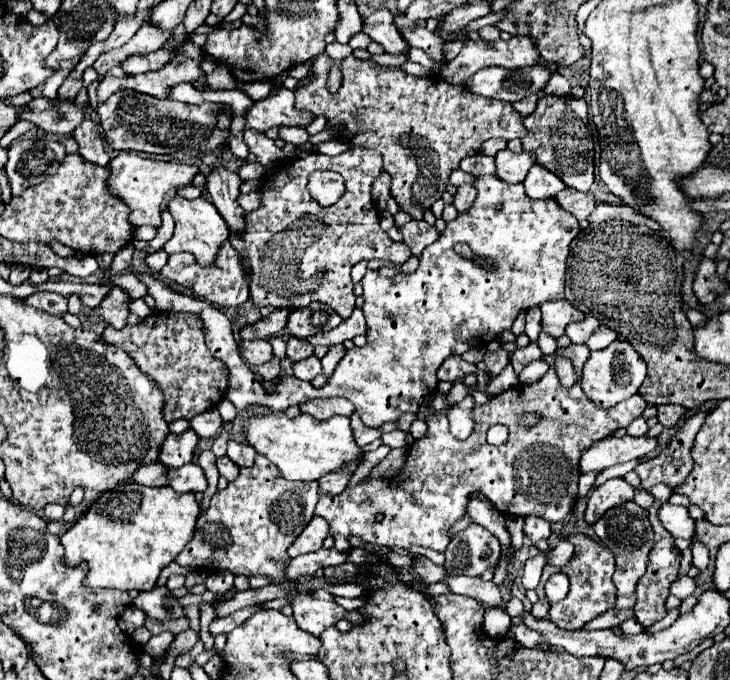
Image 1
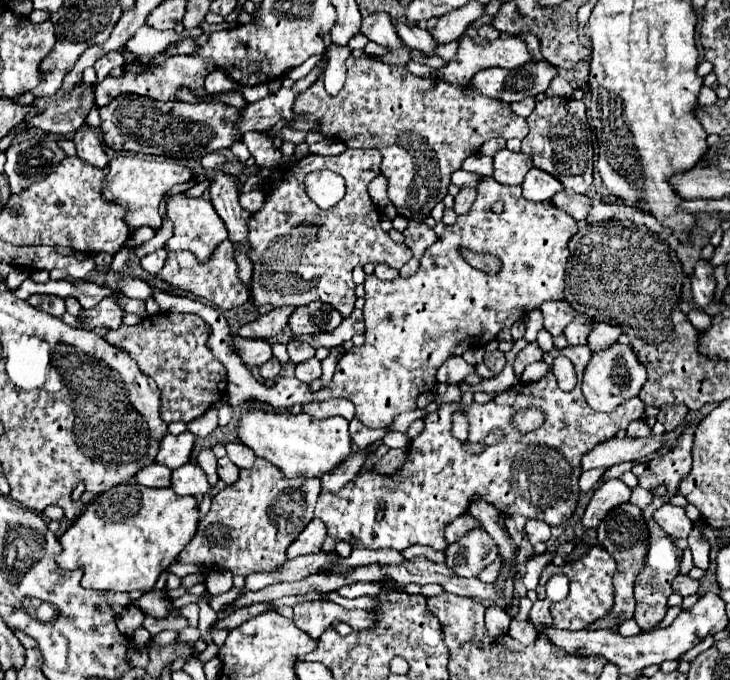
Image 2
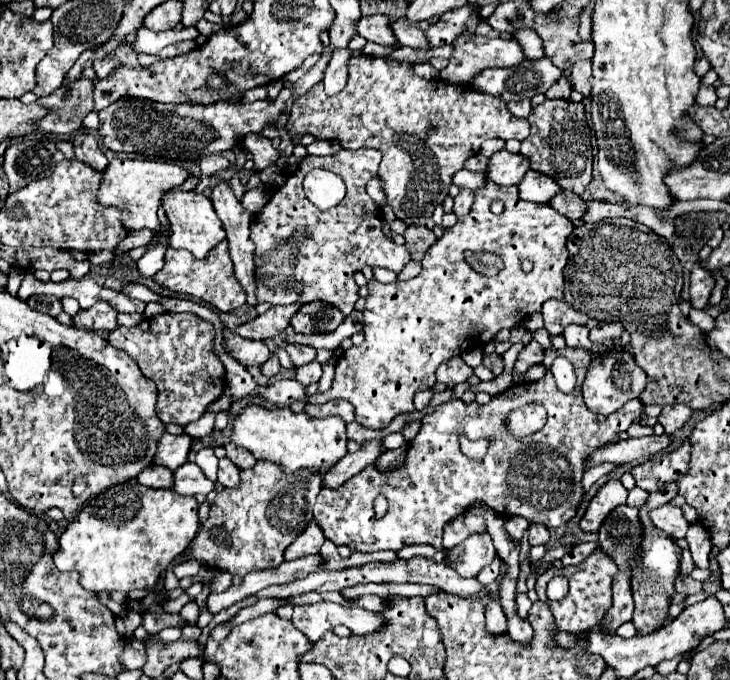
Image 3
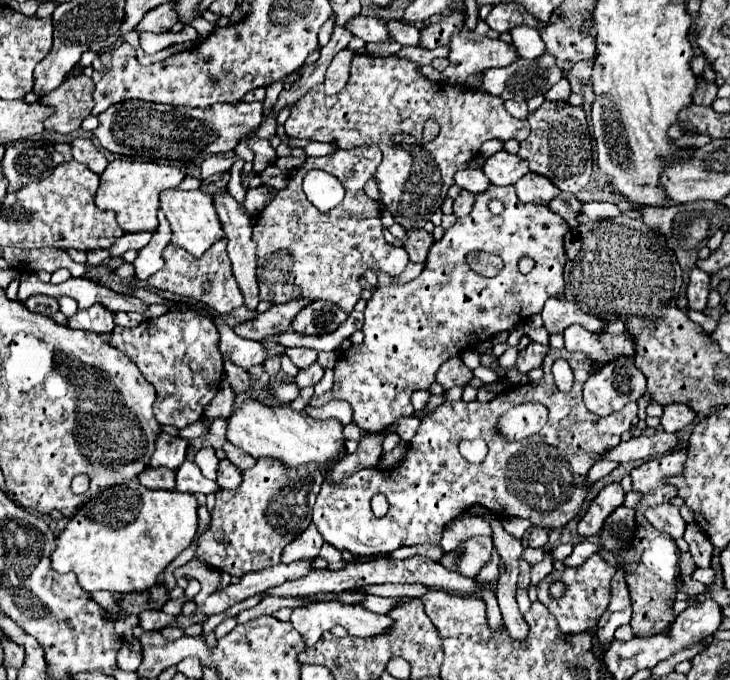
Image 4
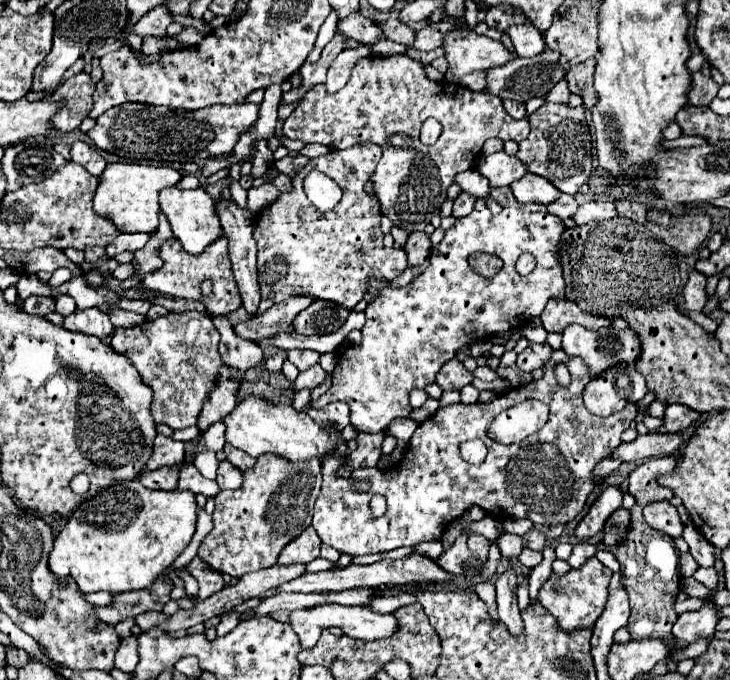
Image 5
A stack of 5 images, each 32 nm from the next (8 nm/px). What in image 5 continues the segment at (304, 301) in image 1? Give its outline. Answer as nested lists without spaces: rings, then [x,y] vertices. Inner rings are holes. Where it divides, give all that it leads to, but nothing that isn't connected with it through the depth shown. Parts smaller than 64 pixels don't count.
[[[356,144],[348,150],[334,150],[332,154],[326,154],[320,158],[310,158],[308,164],[292,178],[292,190],[280,192],[280,196],[266,210],[262,210],[258,224],[254,228],[254,240],[258,242],[258,282],[260,282],[260,294],[264,300],[270,298],[274,302],[284,302],[290,296],[306,294],[312,298],[336,302],[336,304],[344,306],[346,310],[352,310],[366,292],[368,276],[382,278],[380,270],[388,270],[388,280],[392,280],[406,270],[406,266],[408,266],[406,252],[402,248],[384,246],[384,234],[380,230],[380,218],[382,218],[380,204],[376,198],[372,198],[364,192],[364,184],[370,180],[380,158],[382,158],[382,152],[380,152],[378,144]],[[310,170],[322,170],[324,174],[334,178],[340,184],[340,188],[344,190],[344,196],[334,210],[318,212],[308,202],[308,198],[302,190],[302,178]]]

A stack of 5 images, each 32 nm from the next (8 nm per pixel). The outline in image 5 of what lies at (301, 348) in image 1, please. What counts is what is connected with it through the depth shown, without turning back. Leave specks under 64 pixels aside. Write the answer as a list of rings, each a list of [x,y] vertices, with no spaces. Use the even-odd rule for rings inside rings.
[[[288,350],[288,360],[302,372],[318,362],[318,352],[314,350]]]

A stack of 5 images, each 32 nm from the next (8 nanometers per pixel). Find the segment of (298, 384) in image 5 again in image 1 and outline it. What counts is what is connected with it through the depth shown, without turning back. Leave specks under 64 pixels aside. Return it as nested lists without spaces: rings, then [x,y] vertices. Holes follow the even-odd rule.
[[[310,356],[310,358],[304,358],[304,360],[300,360],[300,362],[294,362],[294,364],[292,364],[292,370],[294,370],[294,376],[296,376],[296,378],[306,380],[306,382],[312,382],[314,376],[318,376],[318,374],[322,372],[320,358]]]

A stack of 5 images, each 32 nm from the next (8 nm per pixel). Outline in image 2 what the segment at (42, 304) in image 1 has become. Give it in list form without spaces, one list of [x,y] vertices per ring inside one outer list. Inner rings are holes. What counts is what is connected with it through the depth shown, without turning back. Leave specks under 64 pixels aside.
[[[32,294],[26,302],[52,316],[62,316],[66,312],[66,304],[64,304],[66,300],[60,296],[54,296],[54,294]]]

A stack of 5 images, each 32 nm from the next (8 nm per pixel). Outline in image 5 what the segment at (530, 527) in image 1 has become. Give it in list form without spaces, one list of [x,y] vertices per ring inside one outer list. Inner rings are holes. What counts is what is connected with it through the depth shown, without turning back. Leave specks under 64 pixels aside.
[[[530,530],[530,534],[526,536],[526,546],[528,548],[532,548],[532,550],[542,550],[544,548],[544,544],[546,544],[546,534],[544,532],[540,532],[540,530]]]

